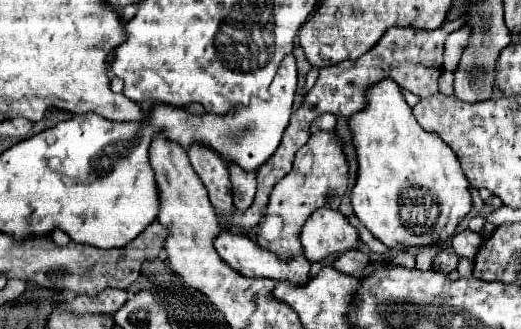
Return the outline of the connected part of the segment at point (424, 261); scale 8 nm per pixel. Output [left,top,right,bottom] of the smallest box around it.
[417,244,441,270]

